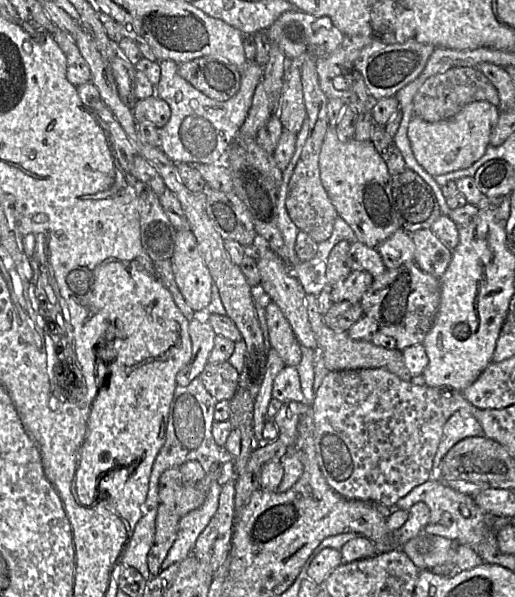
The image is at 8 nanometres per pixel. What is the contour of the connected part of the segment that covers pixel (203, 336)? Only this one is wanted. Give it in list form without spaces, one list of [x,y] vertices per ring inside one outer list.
[[[194,318],[190,320],[188,330],[192,343],[192,355],[189,362],[176,375],[179,386],[189,385],[202,373],[209,361],[216,337],[208,321],[200,322]]]

